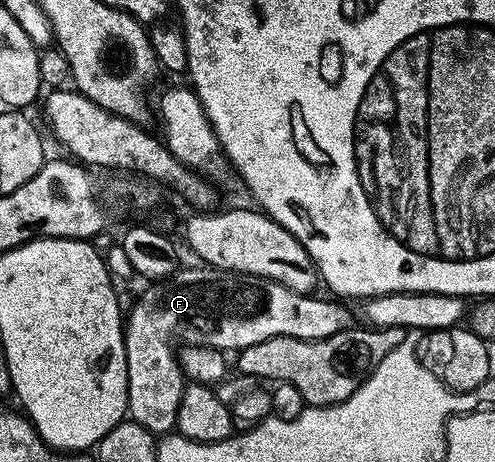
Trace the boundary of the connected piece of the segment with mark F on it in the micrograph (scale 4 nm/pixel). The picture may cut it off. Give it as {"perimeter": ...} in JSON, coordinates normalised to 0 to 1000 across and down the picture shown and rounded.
{"perimeter":[[[420,574],[398,576],[406,578],[382,578],[376,587],[374,580],[362,582],[352,595],[341,597],[339,604],[303,610],[299,619],[295,619],[301,623],[279,643],[277,658],[273,658],[263,673],[259,667],[257,688],[248,699],[253,762],[257,764],[257,859],[261,861],[261,887],[257,898],[267,913],[289,920],[317,946],[331,944],[335,937],[347,935],[352,926],[356,926],[362,872],[378,835],[378,818],[372,805],[366,803],[364,781],[360,777],[360,753],[349,753],[349,734],[374,734],[370,738],[388,738],[392,745],[432,751],[453,764],[467,764],[467,760],[471,760],[469,764],[479,764],[485,762],[489,751],[513,751],[517,742],[529,742],[531,738],[549,734],[554,725],[586,725],[598,734],[659,734],[687,716],[705,714],[717,699],[711,677],[695,665],[695,660],[699,662],[695,654],[677,652],[685,656],[671,656],[665,647],[638,647],[638,636],[590,630],[572,619],[564,608],[541,604],[539,600],[523,600],[521,595],[483,595],[477,587],[440,587],[436,578]]]}

